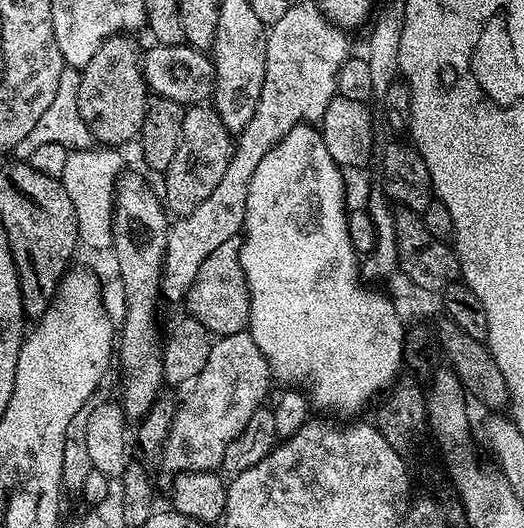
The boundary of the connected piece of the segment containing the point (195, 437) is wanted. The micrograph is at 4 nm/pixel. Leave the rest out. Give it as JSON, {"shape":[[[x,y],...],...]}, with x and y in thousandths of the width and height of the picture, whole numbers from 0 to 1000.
{"shape":[[[473,627],[418,638],[403,653],[393,693],[357,737],[359,752],[330,778],[328,805],[313,831],[302,869],[321,898],[403,894],[427,875],[431,845],[458,820],[511,750],[519,699]]]}

